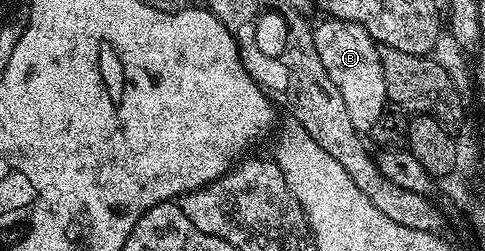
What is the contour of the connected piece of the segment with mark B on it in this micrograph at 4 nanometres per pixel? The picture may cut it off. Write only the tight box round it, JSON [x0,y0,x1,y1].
[313,20,387,135]

